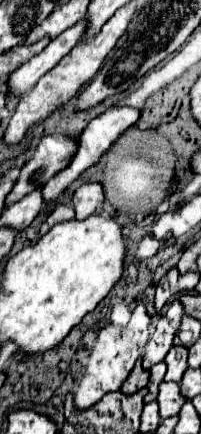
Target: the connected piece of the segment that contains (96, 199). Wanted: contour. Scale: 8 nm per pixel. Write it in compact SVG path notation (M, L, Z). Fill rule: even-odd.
M84 183L76 189L72 197L72 205L76 211L76 219L86 219L94 215L104 201L104 191L100 183Z

